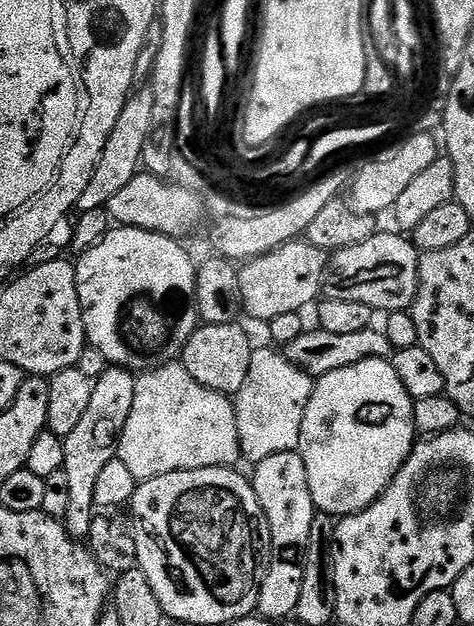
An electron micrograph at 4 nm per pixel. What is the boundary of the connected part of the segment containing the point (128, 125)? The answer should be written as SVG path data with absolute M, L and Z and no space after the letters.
M151 90L139 91L128 98L114 129L110 129L110 141L106 141L106 149L102 149L102 157L94 169L94 177L90 177L90 185L86 185L82 197L78 197L76 202L77 212L107 208L110 199L142 171L144 146L148 144L154 121L154 97Z

